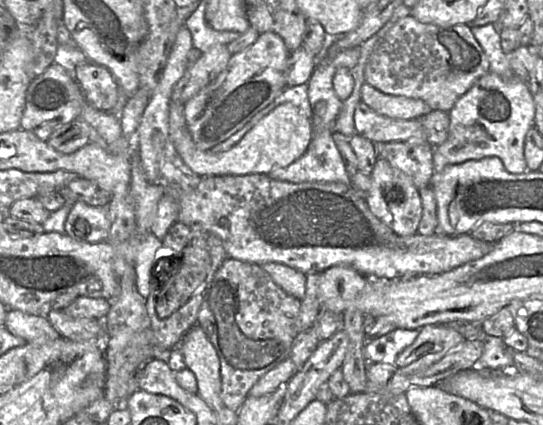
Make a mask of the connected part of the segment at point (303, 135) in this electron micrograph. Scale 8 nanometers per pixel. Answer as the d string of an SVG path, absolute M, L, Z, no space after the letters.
M170 100L169 140L183 162L196 174L206 176L224 175L268 175L273 169L286 167L299 159L307 150L313 136L312 118L306 117L290 102L278 105L262 118L241 140L225 152L213 152L198 148L188 129L184 105Z

